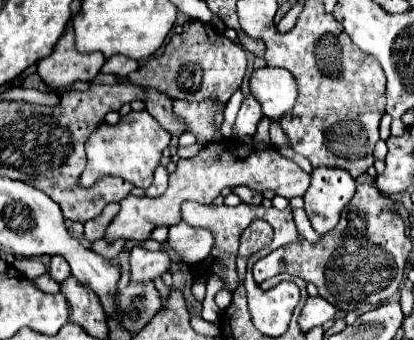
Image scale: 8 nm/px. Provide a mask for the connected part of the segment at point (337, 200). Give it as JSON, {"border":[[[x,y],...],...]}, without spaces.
{"border":[[[318,167],[312,171],[310,187],[304,195],[304,209],[316,233],[324,235],[338,225],[342,209],[354,197],[356,181],[344,169]]]}

